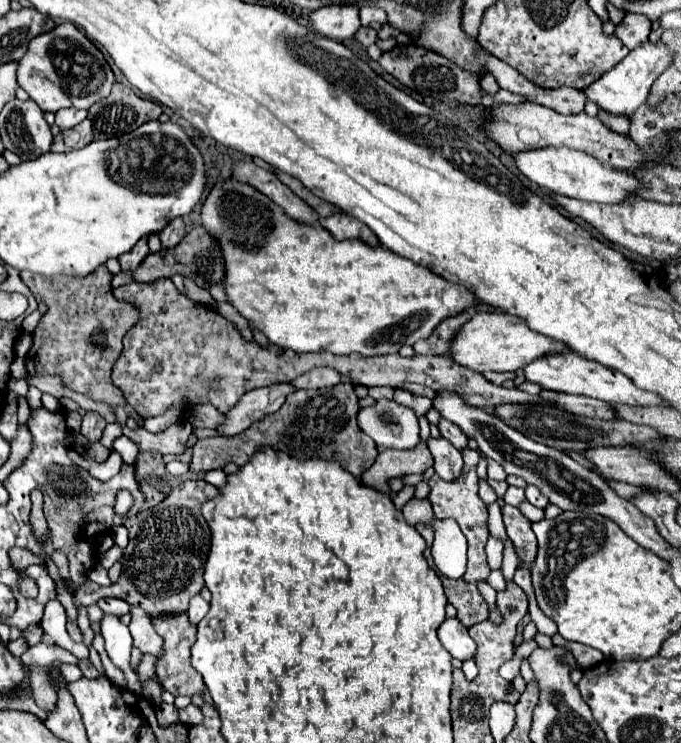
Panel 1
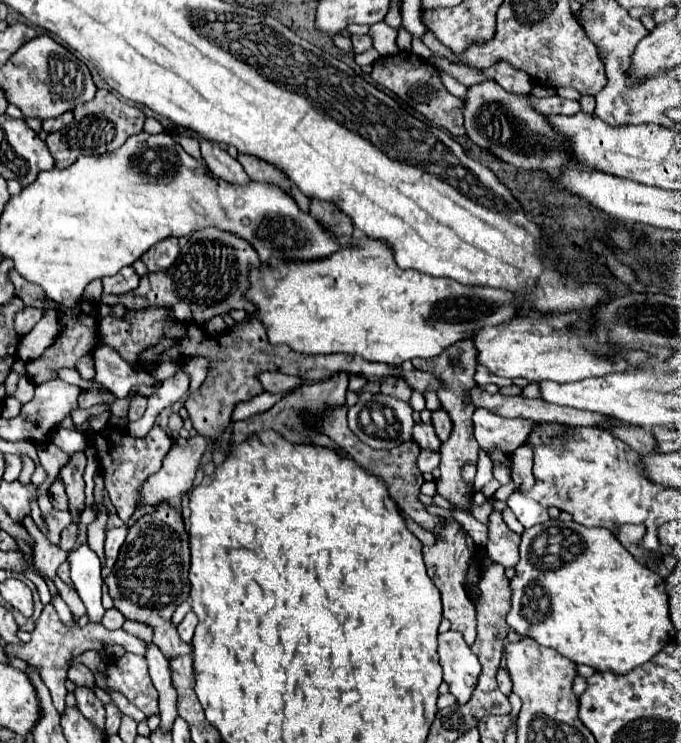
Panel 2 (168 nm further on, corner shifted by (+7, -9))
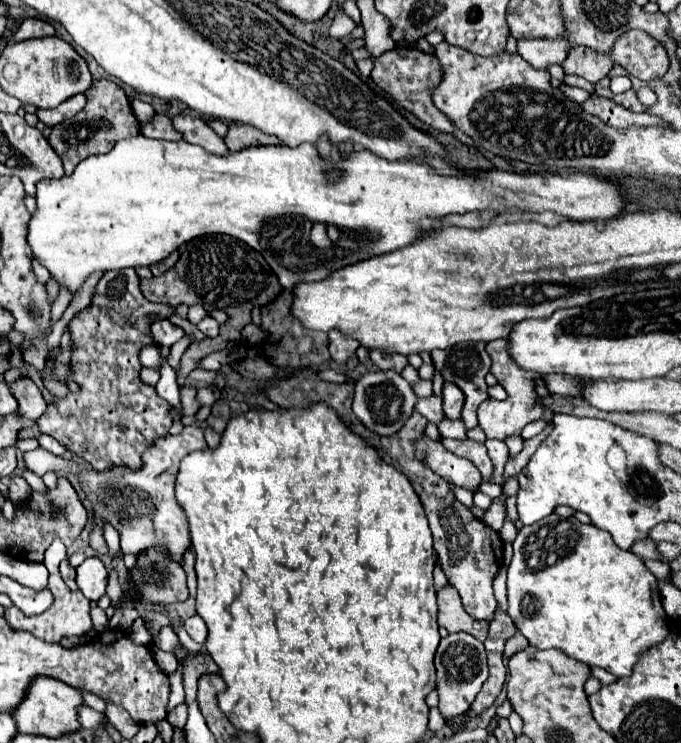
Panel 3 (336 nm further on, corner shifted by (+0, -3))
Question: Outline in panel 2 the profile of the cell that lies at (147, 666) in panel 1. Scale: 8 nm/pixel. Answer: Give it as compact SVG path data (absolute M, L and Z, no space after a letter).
M125 654L121 658L111 658L105 668L107 690L121 692L131 704L143 710L147 716L157 714L159 696L151 682L147 662L143 656Z

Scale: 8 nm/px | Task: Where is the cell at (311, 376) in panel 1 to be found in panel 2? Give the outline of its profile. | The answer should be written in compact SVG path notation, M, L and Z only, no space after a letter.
M263 372L259 374L259 382L261 386L271 392L271 394L277 394L277 392L287 392L291 390L293 386L301 386L303 380L297 378L297 376L289 376L289 374L281 374L281 372Z

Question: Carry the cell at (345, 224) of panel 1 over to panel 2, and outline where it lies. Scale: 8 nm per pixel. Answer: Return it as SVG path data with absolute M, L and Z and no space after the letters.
M311 198L309 210L311 210L311 214L313 214L325 228L329 228L335 236L351 236L351 234L353 234L351 218L347 218L333 202L323 202L323 200Z

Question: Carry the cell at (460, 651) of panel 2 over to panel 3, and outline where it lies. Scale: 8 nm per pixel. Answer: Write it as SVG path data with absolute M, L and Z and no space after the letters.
M466 632L448 634L440 640L436 650L436 670L438 670L438 694L440 694L440 712L444 720L454 718L470 708L476 694L482 690L482 684L488 678L488 664L486 664L486 650L480 640Z

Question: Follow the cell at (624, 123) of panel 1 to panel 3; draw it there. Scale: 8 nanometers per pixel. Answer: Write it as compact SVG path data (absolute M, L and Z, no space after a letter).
M565 73L564 82L570 86L580 87L580 88L588 91L591 95L595 94L595 85L588 82L584 78Z

